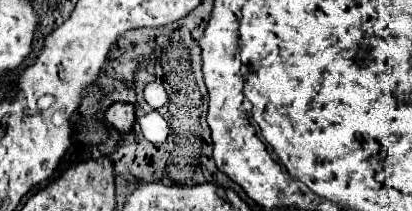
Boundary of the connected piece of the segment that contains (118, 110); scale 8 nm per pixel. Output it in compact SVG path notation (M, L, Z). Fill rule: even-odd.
M115 104L109 108L109 114L105 116L109 124L113 124L119 130L129 130L135 122L135 106L131 104Z

